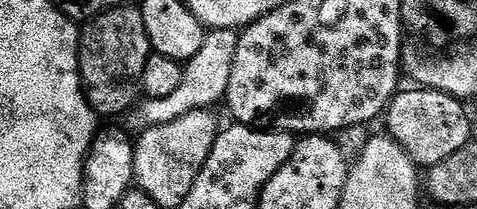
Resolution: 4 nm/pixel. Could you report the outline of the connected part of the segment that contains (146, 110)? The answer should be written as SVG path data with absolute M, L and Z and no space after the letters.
M209 31L203 41L203 49L199 49L199 53L195 53L195 57L184 64L183 85L179 85L171 97L146 98L145 104L140 104L141 115L146 119L144 122L150 127L162 127L164 123L175 121L192 111L216 108L216 103L224 100L227 85L231 81L238 38L238 32L235 31Z

